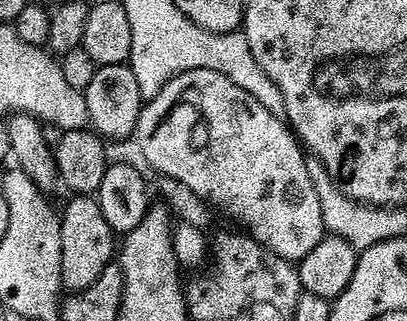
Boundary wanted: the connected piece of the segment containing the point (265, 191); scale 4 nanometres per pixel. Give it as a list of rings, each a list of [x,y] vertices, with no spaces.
[[[192,69],[169,78],[154,97],[142,104],[135,130],[136,141],[142,159],[154,169],[154,174],[170,176],[191,187],[191,191],[208,201],[218,214],[226,213],[231,220],[238,221],[244,232],[263,247],[275,251],[275,255],[300,263],[315,243],[326,236],[319,195],[315,195],[311,175],[307,175],[307,155],[301,141],[282,118],[273,117],[259,99],[231,83],[227,75]]]

